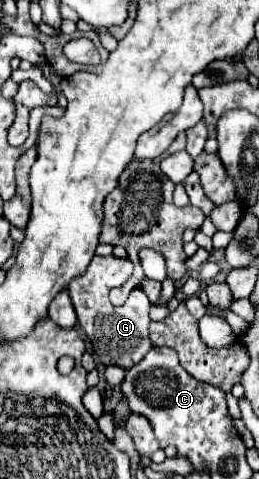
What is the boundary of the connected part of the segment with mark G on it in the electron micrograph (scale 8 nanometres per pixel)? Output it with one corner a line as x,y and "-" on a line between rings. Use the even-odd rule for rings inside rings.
95,255
93,261
89,263
89,269
81,275
81,277
75,277
71,283
69,283
69,295
71,295
71,301
73,301
73,307
77,311
77,319
79,319
79,325
83,327
83,331
87,333
87,337
91,339
91,345
93,345
93,351
95,355
103,361
103,365
119,365
123,369
131,369
135,363
139,363
147,351
153,347
149,343
149,299
147,295
141,291
141,289
133,289
133,293
129,295
129,299
121,305
121,307
113,307
111,301
109,301
109,291
113,287
119,287
123,285
133,273
133,263
129,259
119,259
115,255
109,255
109,257
99,257

